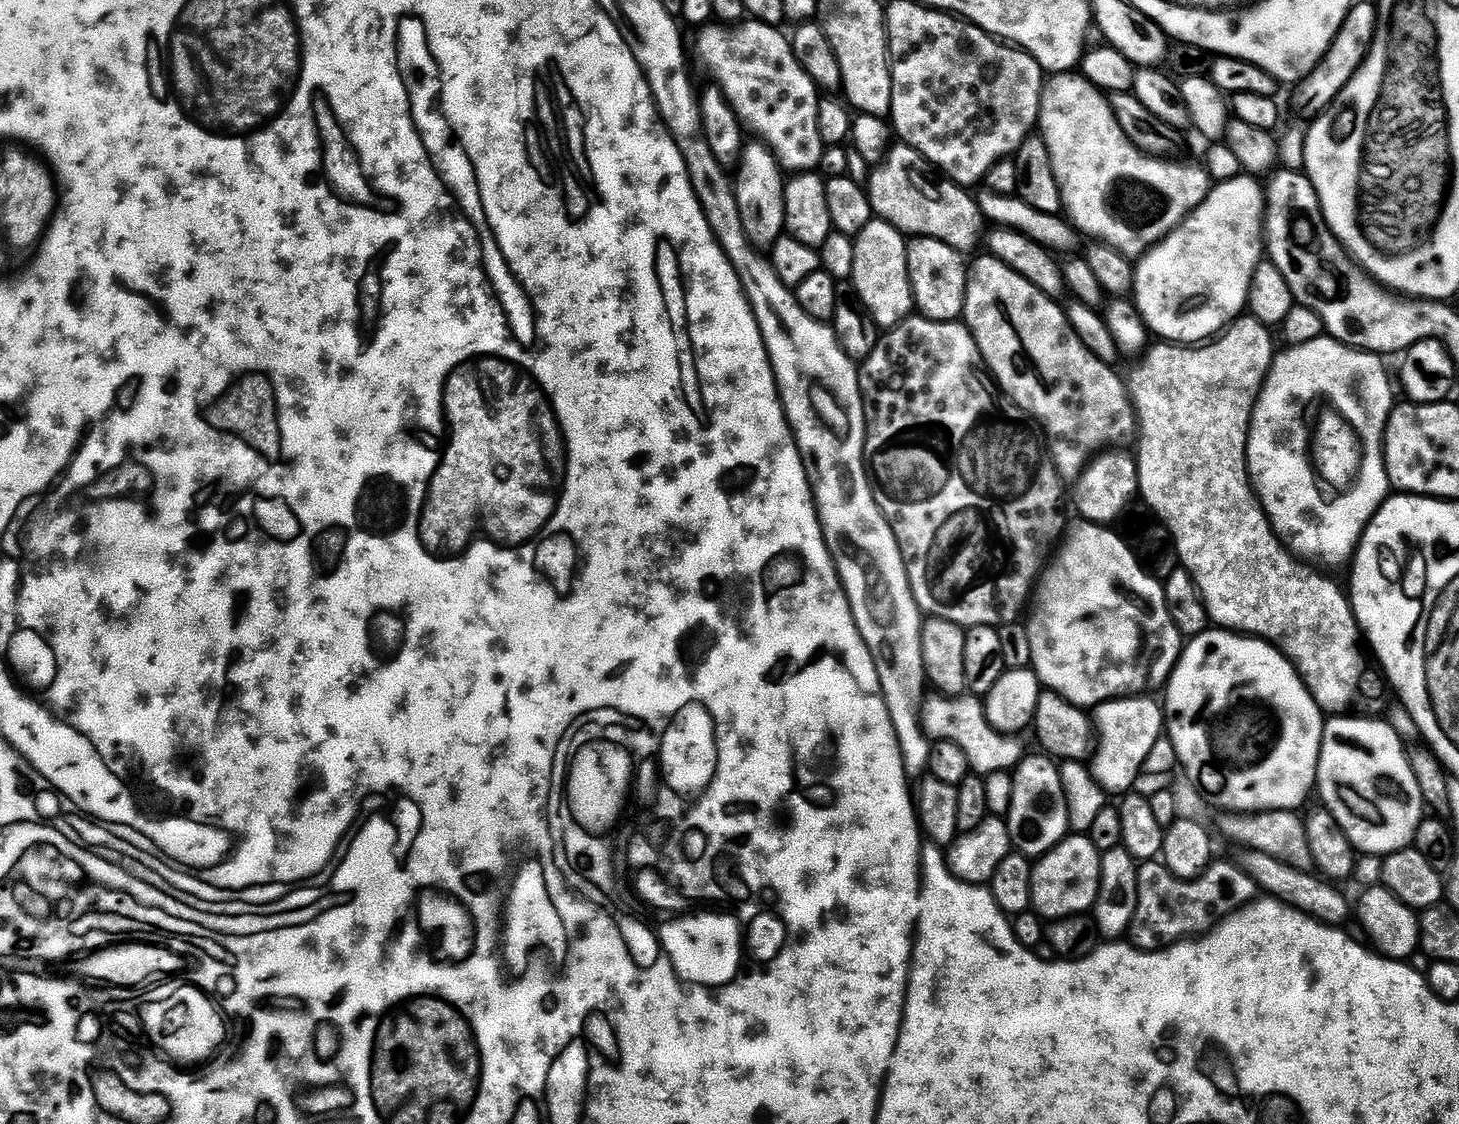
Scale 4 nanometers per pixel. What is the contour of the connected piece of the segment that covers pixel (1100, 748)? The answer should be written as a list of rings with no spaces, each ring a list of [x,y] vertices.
[[[1147,695],[1129,696],[1127,698],[1117,698],[1115,700],[1107,700],[1105,704],[1098,704],[1094,709],[1094,754],[1096,757],[1090,761],[1090,773],[1104,789],[1105,793],[1127,794],[1133,791],[1135,779],[1142,772],[1143,763],[1149,758],[1154,744],[1161,738],[1166,728],[1166,717],[1163,707],[1159,703],[1156,704],[1152,700],[1147,700]]]

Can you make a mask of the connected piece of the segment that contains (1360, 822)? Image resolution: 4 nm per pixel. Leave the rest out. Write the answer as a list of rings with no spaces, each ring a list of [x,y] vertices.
[[[1332,718],[1325,723],[1316,788],[1318,796],[1320,792],[1324,799],[1323,807],[1333,815],[1353,849],[1360,854],[1365,852],[1368,856],[1383,858],[1392,852],[1400,852],[1415,841],[1418,826],[1426,816],[1426,805],[1399,734],[1380,720],[1368,719],[1372,718]]]

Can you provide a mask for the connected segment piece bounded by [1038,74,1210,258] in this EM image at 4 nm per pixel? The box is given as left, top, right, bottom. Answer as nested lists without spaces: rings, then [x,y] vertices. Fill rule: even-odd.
[[[1056,74],[1040,95],[1038,135],[1049,154],[1049,164],[1060,191],[1062,212],[1073,228],[1089,241],[1099,242],[1129,258],[1139,258],[1169,236],[1210,191],[1210,179],[1203,167],[1187,168],[1184,162],[1157,160],[1139,152],[1126,138],[1114,114],[1109,97],[1083,74]]]

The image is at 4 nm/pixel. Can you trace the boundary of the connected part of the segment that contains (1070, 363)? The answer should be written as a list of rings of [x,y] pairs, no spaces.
[[[977,255],[977,260],[971,261],[968,270],[963,323],[971,330],[987,371],[999,391],[1005,397],[1008,395],[1026,415],[1033,416],[1040,423],[1039,431],[1046,437],[1046,451],[1061,481],[1075,482],[1097,456],[1109,450],[1123,449],[1123,444],[1131,440],[1133,443],[1138,432],[1138,421],[1136,410],[1132,407],[1132,397],[1128,395],[1127,383],[1122,376],[1120,380],[1113,365],[1094,358],[1094,354],[1082,346],[1078,334],[1074,334],[1070,326],[1067,311],[1059,308],[1061,305],[1057,301],[1042,294],[1038,286],[1026,282],[1022,274],[1010,270],[1010,266],[995,256],[983,255]]]

